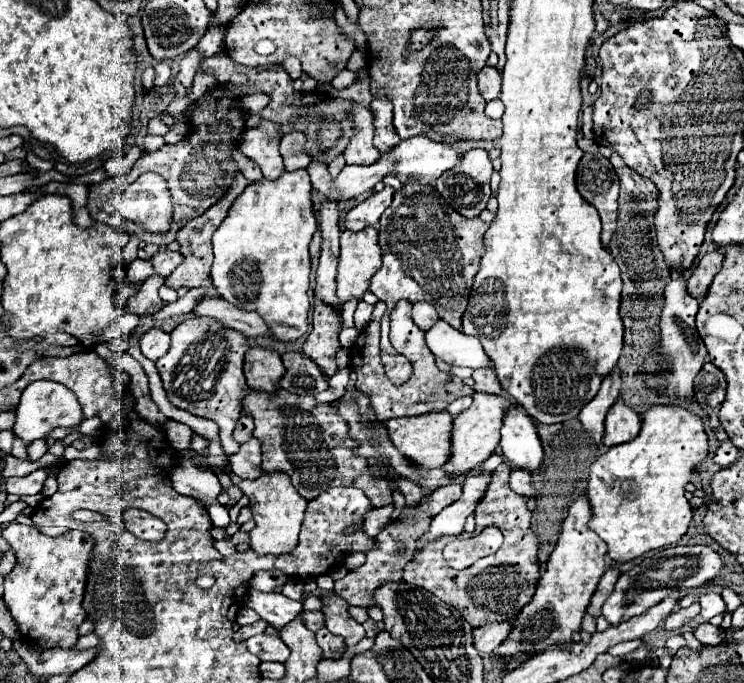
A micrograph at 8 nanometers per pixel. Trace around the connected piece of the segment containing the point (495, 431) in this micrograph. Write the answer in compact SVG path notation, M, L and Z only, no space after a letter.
M474 393L472 405L454 419L454 427L452 427L452 433L450 433L450 441L452 441L450 459L442 467L448 477L456 477L456 475L462 475L464 471L466 473L472 471L474 467L482 465L494 453L494 449L500 443L500 423L502 423L502 417L506 413L508 403L510 401L502 395L498 397L498 395Z

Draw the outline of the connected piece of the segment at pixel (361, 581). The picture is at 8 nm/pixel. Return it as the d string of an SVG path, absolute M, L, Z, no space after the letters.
M394 475L394 479L396 479L396 489L406 497L406 505L404 505L398 521L392 521L384 531L378 533L376 545L366 553L366 563L362 567L348 571L346 577L342 577L334 583L334 593L338 593L350 605L356 605L356 607L366 607L366 609L376 607L378 603L374 599L374 591L378 587L382 587L384 583L390 583L390 581L396 581L396 583L404 581L402 571L416 553L416 541L430 529L430 523L432 523L432 515L418 509L418 505L424 501L422 487L408 479L402 479L398 475Z

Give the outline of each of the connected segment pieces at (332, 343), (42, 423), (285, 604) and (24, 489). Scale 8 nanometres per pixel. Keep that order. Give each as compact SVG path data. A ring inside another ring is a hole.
M316 299L316 307L312 311L312 331L302 347L302 353L310 357L326 377L332 377L338 371L336 347L342 331L342 319L336 319L336 315L340 313Z
M36 381L36 383L28 385L22 393L20 405L16 409L14 435L20 437L28 445L36 439L46 439L52 433L52 429L56 429L56 427L76 429L76 427L80 427L82 421L84 421L82 407L80 407L76 395L68 387L64 387L56 381Z
M250 589L246 593L246 601L250 609L254 609L264 621L274 625L276 629L282 629L303 610L300 601L284 597L282 593L260 593Z
M36 469L36 471L30 473L28 477L8 479L6 491L8 491L8 493L14 493L14 495L20 495L20 497L36 495L36 493L42 491L42 485L44 485L44 479L46 479L46 477L48 477L46 469Z

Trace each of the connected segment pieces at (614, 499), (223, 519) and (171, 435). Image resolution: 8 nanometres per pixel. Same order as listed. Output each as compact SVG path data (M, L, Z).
M652 407L646 411L642 431L636 439L610 447L590 465L588 499L592 507L592 519L588 527L596 531L608 545L608 557L618 563L628 563L648 551L678 543L688 531L692 509L684 497L684 485L690 481L694 467L708 455L708 437L700 417L680 407Z
M206 501L204 503L214 527L226 527L230 523L230 517L228 517L228 509L222 507L218 501Z
M169 419L163 425L167 434L167 440L175 451L182 451L190 448L193 438L193 430L186 424Z

